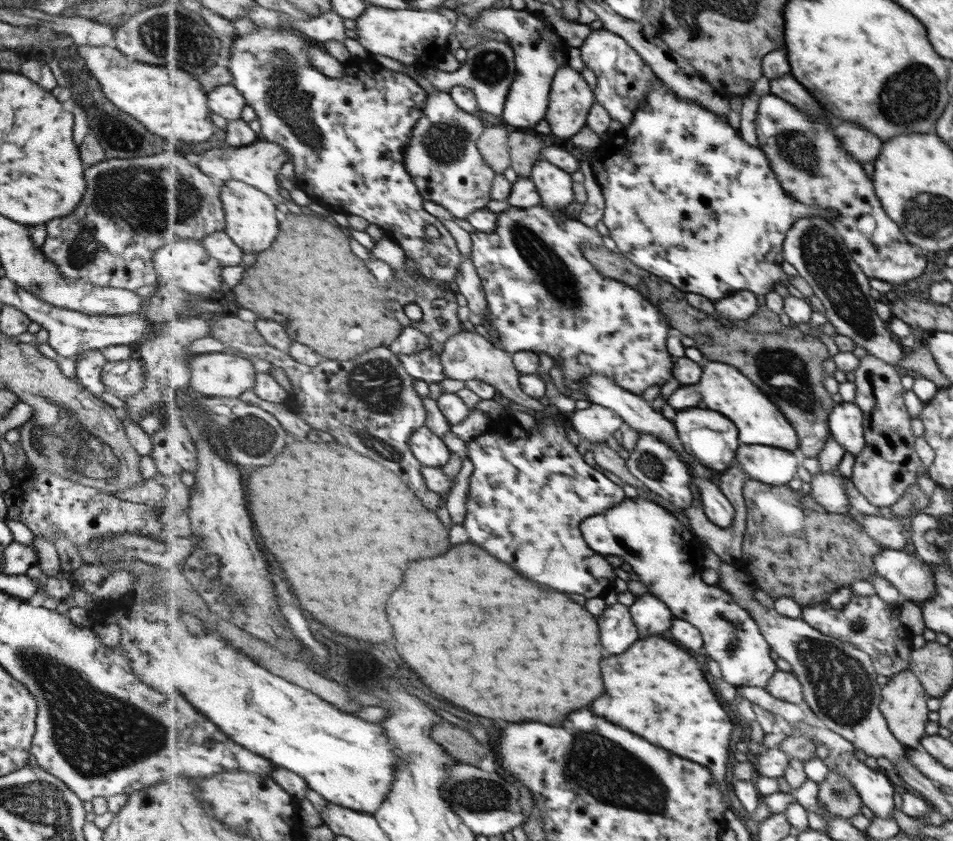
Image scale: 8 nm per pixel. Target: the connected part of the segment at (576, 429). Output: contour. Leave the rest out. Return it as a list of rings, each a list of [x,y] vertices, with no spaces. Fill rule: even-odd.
[[[595,403],[586,409],[577,409],[569,416],[574,434],[590,442],[611,442],[612,432],[617,432],[624,422],[618,412]]]

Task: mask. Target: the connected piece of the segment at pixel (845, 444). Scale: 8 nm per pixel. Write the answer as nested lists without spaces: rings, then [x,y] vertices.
[[[854,402],[835,404],[830,414],[830,436],[855,458],[864,447],[862,410]]]

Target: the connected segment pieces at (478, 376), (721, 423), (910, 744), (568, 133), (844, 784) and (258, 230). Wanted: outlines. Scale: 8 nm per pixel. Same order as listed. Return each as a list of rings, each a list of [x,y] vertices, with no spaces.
[[[461,331],[458,335],[447,339],[446,347],[442,352],[442,361],[446,372],[446,378],[455,380],[482,380],[492,384],[499,393],[511,401],[534,410],[537,416],[553,415],[557,411],[552,405],[543,405],[538,399],[529,396],[520,383],[522,375],[513,363],[511,353],[496,347],[490,339],[481,336],[475,331]]]
[[[687,408],[687,410],[679,412],[673,422],[685,450],[695,460],[720,474],[733,467],[738,454],[737,448],[741,446],[742,442],[739,442],[739,427],[735,426],[727,416],[723,416],[721,412],[715,412],[715,410]]]
[[[909,670],[892,675],[881,687],[880,696],[878,710],[883,715],[891,735],[905,748],[915,748],[923,737],[923,726],[927,722],[925,694],[923,694],[923,688],[921,688],[918,678]]]
[[[565,65],[555,75],[550,102],[546,120],[551,132],[565,140],[579,134],[583,126],[588,126],[591,107],[597,100],[581,71]]]
[[[833,768],[819,784],[819,803],[827,806],[827,813],[850,821],[859,814],[867,814],[852,784]]]
[[[229,180],[225,184],[221,184],[221,200],[226,216],[225,232],[241,246],[247,254],[251,252],[261,252],[271,248],[271,244],[275,242],[277,234],[279,234],[279,220],[277,220],[277,206],[273,202],[273,198],[265,192],[261,192],[249,184],[239,180]]]

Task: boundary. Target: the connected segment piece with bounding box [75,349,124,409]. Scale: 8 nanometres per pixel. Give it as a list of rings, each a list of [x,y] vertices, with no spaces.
[[[98,349],[83,351],[78,353],[79,358],[75,361],[75,374],[78,382],[85,390],[93,396],[100,396],[101,402],[118,409],[124,403],[116,396],[104,391],[103,384],[100,383],[100,372],[102,364],[106,361]]]

